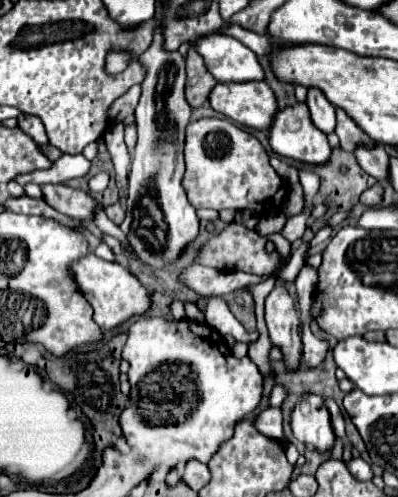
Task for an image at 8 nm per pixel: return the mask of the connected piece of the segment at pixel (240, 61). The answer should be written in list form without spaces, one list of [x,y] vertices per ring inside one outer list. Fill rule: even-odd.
[[[203,34],[193,42],[197,42],[195,50],[217,82],[263,80],[257,56],[239,40],[225,34]]]

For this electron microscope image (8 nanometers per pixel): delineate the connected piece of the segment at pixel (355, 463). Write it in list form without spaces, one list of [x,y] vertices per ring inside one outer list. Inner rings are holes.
[[[361,457],[352,458],[346,465],[351,474],[361,481],[370,481],[374,476],[371,466]]]

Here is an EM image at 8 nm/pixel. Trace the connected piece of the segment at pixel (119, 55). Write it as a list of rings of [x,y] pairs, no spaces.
[[[111,52],[107,56],[107,66],[105,68],[109,70],[109,74],[117,74],[117,72],[125,70],[127,60],[129,60],[129,54],[127,52]]]

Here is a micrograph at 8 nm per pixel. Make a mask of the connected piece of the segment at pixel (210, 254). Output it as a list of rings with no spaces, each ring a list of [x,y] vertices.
[[[231,222],[219,234],[215,234],[213,238],[209,238],[205,242],[205,246],[199,250],[199,256],[195,258],[195,262],[203,264],[203,266],[211,266],[211,268],[221,270],[221,272],[241,270],[241,272],[249,272],[249,274],[257,274],[257,276],[267,276],[279,266],[281,258],[277,252],[267,254],[265,244],[267,244],[267,238],[259,236],[255,230],[245,228],[243,224]]]

